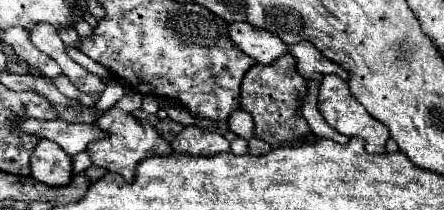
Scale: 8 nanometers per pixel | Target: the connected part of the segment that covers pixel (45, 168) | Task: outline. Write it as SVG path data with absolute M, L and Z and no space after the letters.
M40 140L30 156L30 176L48 186L66 186L70 178L70 156L54 142Z

